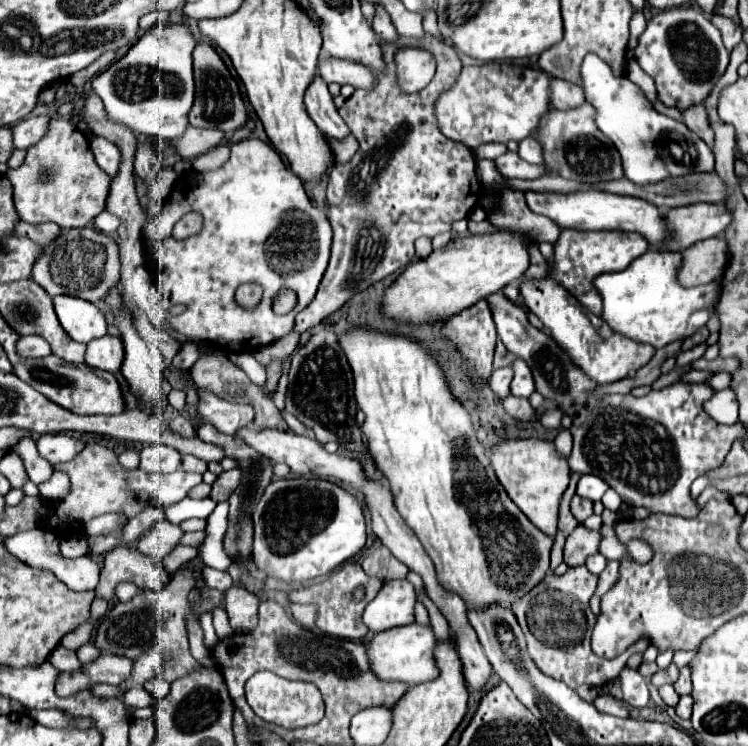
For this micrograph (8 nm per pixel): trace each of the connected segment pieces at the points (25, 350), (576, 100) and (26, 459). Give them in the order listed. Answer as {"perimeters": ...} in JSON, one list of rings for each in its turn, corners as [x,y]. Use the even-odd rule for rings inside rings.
{"perimeters":[[[[20,336],[16,350],[22,358],[42,358],[52,354],[48,342],[44,342],[44,338],[40,336]]],[[[550,78],[550,106],[556,110],[570,110],[584,102],[584,92],[578,84],[560,78]]],[[[20,438],[20,442],[16,446],[12,446],[12,450],[16,450],[16,454],[20,454],[26,474],[34,484],[42,484],[52,476],[52,464],[46,462],[38,450],[32,438]]]]}

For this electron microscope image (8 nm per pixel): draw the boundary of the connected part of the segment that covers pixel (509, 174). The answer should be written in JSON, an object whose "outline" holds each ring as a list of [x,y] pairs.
{"outline":[[[506,152],[502,156],[498,156],[494,160],[498,172],[504,176],[504,178],[538,178],[540,174],[546,172],[544,166],[532,166],[524,160],[518,158],[516,152]]]}

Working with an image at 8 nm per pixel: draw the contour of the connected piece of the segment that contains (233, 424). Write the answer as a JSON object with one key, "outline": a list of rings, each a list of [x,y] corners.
{"outline":[[[198,388],[198,398],[200,416],[222,434],[234,434],[254,420],[254,408],[250,404],[226,402],[206,388]]]}

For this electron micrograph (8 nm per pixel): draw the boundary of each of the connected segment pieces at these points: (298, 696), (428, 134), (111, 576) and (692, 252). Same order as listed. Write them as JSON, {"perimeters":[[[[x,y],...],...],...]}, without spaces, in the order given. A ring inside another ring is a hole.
{"perimeters":[[[[258,672],[246,682],[246,700],[258,718],[282,728],[304,728],[320,722],[324,716],[324,702],[314,684],[288,680],[272,672]]],[[[426,34],[424,38],[404,38],[398,36],[398,42],[380,42],[382,58],[386,64],[386,70],[374,70],[376,86],[372,90],[356,90],[344,106],[338,110],[344,122],[350,126],[352,134],[360,142],[360,150],[354,154],[354,158],[346,164],[334,166],[328,180],[328,220],[334,230],[332,240],[332,254],[328,268],[324,272],[324,278],[320,282],[320,288],[314,296],[314,300],[296,316],[296,332],[306,332],[320,324],[328,314],[338,310],[344,302],[348,302],[356,292],[366,290],[368,286],[376,284],[378,280],[398,272],[400,268],[406,268],[414,260],[414,242],[420,236],[434,238],[444,232],[452,232],[452,222],[460,218],[468,218],[472,208],[478,204],[482,196],[482,186],[476,180],[476,160],[470,148],[466,148],[460,142],[454,142],[446,138],[434,118],[434,100],[440,92],[448,90],[452,82],[458,78],[462,62],[456,54],[456,50],[434,38],[432,34]],[[404,40],[414,40],[416,46],[428,50],[436,58],[436,76],[432,82],[414,94],[402,94],[398,90],[394,52],[396,46],[402,46]]],[[[118,546],[104,558],[100,584],[96,586],[96,598],[112,602],[116,584],[120,584],[120,580],[160,592],[168,584],[168,572],[160,558],[148,558],[136,548]]],[[[708,238],[696,242],[690,248],[686,248],[682,254],[684,254],[684,262],[678,276],[680,282],[688,288],[720,280],[732,258],[728,250],[728,242],[724,238]]]]}

